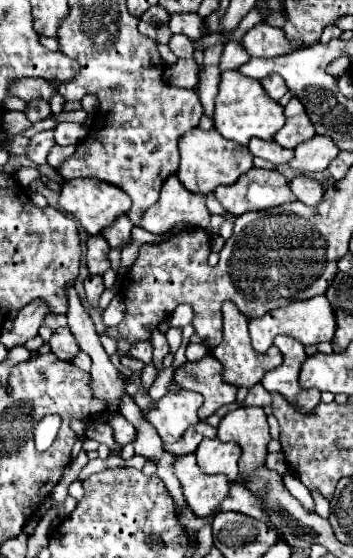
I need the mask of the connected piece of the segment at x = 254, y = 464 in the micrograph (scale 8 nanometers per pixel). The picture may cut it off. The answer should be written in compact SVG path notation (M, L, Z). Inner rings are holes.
M239 407L227 413L219 427L219 439L233 441L241 447L243 455L239 459L239 473L253 475L255 469L265 467L267 445L271 441L267 417L261 407Z

